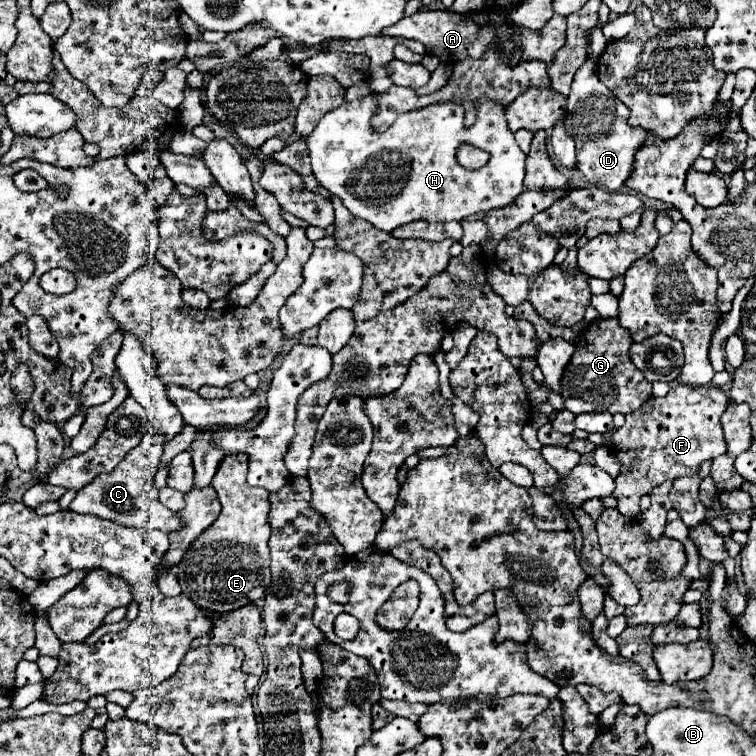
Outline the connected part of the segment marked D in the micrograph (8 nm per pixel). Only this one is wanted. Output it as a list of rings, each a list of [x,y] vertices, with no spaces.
[[[587,59],[575,73],[567,99],[569,105],[565,127],[577,145],[579,171],[597,187],[603,187],[607,191],[621,191],[625,187],[625,181],[631,177],[635,155],[643,147],[647,131],[643,127],[631,127],[627,123],[629,109],[619,99],[615,99],[607,85],[601,83],[597,77],[597,65],[591,59]]]

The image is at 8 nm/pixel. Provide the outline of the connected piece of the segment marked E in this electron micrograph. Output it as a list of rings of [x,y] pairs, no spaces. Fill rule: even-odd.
[[[245,453],[223,457],[211,485],[223,509],[213,521],[213,525],[209,525],[191,543],[181,563],[175,567],[175,575],[179,579],[183,595],[187,595],[197,607],[225,613],[239,609],[251,601],[257,601],[259,597],[263,597],[269,585],[269,493],[263,491],[263,487],[247,485]],[[223,541],[229,541],[233,545],[215,545]]]

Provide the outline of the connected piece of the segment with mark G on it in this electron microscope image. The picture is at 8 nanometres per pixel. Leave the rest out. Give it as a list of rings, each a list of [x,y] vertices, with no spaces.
[[[597,319],[585,331],[581,331],[575,341],[575,355],[571,357],[571,363],[567,363],[561,379],[561,397],[565,401],[565,409],[575,415],[591,411],[627,415],[639,409],[651,397],[651,383],[631,363],[631,345],[633,339],[629,331],[623,329],[617,319]]]

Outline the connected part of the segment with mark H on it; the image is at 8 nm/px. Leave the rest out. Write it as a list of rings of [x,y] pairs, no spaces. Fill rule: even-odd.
[[[369,93],[355,101],[345,101],[337,109],[329,111],[329,115],[323,115],[311,135],[303,137],[309,157],[311,157],[311,169],[315,179],[321,187],[325,187],[329,193],[337,195],[345,207],[359,219],[365,219],[373,223],[377,229],[391,233],[395,227],[401,227],[405,223],[423,219],[429,223],[439,221],[461,221],[467,215],[473,213],[485,213],[491,209],[501,209],[511,205],[521,193],[523,193],[523,177],[525,177],[525,153],[519,149],[519,145],[513,139],[513,133],[509,131],[503,107],[481,99],[481,111],[475,121],[475,125],[465,127],[463,119],[463,107],[455,101],[451,103],[439,103],[429,105],[417,111],[401,113],[393,125],[383,131],[375,133],[371,127],[371,119],[377,111],[377,95]],[[459,143],[471,143],[479,149],[485,149],[491,153],[491,159],[485,167],[479,171],[467,171],[455,161],[455,145]]]

